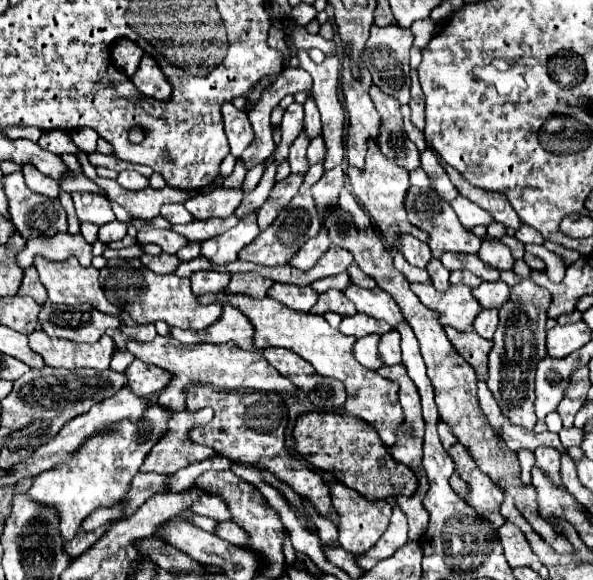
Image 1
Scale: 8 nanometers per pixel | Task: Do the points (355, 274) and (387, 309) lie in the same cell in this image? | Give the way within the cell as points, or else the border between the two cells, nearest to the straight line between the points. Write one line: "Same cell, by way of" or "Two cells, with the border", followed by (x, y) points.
Two cells, with the border (351, 282), (354, 282), (356, 285), (359, 285), (360, 287), (365, 287), (366, 289), (373, 289), (377, 286)

